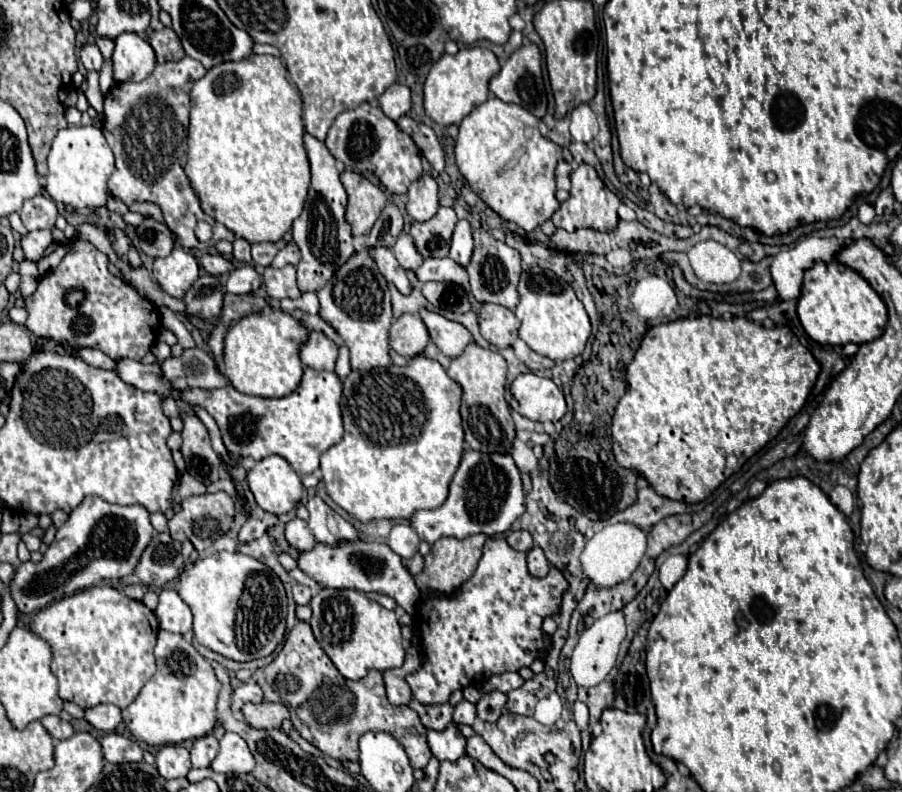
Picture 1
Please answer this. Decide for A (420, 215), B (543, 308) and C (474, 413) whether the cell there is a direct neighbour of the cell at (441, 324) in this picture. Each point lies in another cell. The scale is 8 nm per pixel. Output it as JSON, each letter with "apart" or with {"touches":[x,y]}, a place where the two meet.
{"A":"apart","B":"apart","C":{"touches":[462,351]}}

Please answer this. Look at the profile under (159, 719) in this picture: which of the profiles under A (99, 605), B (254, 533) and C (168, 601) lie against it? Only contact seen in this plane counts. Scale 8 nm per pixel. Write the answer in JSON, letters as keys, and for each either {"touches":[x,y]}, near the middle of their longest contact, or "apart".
{"A":{"touches":[150,677]},"B":"apart","C":{"touches":[175,632]}}

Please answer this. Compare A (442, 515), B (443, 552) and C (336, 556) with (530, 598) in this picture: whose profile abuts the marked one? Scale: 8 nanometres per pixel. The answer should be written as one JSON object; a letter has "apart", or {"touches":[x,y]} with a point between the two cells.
{"A":{"touches":[495,536]},"B":{"touches":[473,572]},"C":{"touches":[419,605]}}

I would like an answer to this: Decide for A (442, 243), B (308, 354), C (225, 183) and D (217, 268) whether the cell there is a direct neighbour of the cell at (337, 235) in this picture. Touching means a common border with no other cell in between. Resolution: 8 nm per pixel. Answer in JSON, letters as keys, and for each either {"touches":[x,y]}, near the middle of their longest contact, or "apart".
{"A":"apart","B":"apart","C":{"touches":[309,179]},"D":"apart"}

